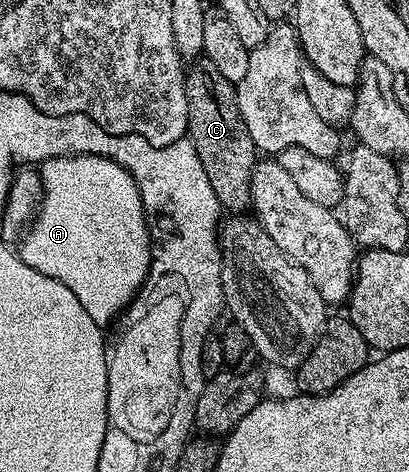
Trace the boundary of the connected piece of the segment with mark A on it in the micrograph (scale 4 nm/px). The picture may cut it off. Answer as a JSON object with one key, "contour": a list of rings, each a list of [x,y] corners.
{"contour":[[[51,156],[43,164],[46,165],[40,168],[41,203],[37,207],[37,213],[32,223],[25,229],[24,235],[21,237],[22,245],[17,245],[18,257],[24,262],[28,262],[28,266],[40,270],[40,274],[44,274],[48,278],[56,278],[56,282],[64,282],[64,286],[68,286],[68,290],[72,290],[72,294],[76,294],[76,299],[80,302],[80,306],[84,306],[85,312],[92,317],[92,322],[109,326],[114,319],[114,323],[119,319],[123,310],[129,308],[130,301],[142,289],[142,284],[146,281],[146,275],[150,269],[150,226],[146,223],[146,211],[142,205],[140,190],[130,171],[117,164],[115,160],[109,160],[103,156]]]}

